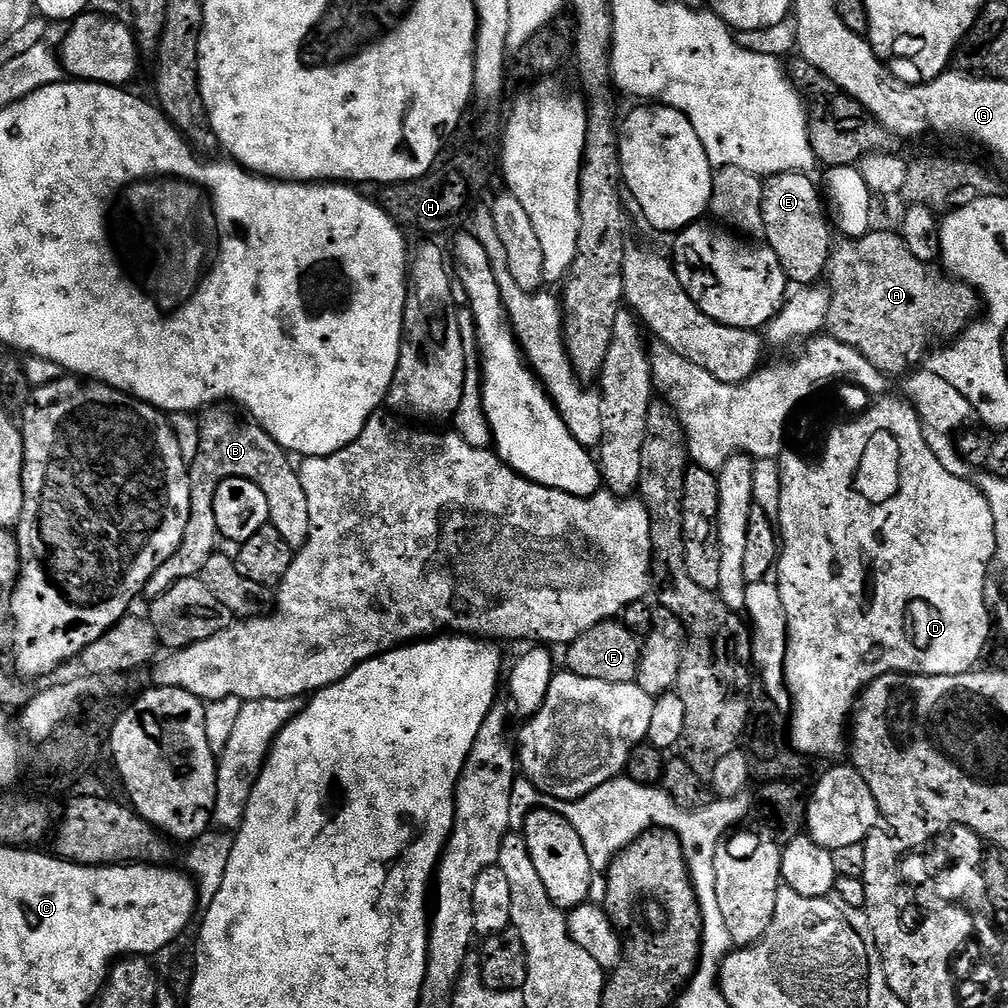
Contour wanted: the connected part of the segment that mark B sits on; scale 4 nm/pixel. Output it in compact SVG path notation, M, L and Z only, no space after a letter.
M220 402L207 409L198 421L200 453L190 464L192 485L186 534L174 555L161 562L158 570L154 570L154 574L146 582L142 596L148 602L166 594L166 590L170 590L174 582L191 576L199 577L202 566L206 564L206 558L212 556L212 536L217 535L214 522L214 494L225 476L246 478L254 482L254 486L258 486L262 494L266 494L266 502L270 506L268 518L271 527L276 528L278 534L282 534L286 546L299 550L307 542L310 534L310 508L306 506L306 490L302 490L300 473L291 466L289 453L281 448L280 443L259 422L228 402Z

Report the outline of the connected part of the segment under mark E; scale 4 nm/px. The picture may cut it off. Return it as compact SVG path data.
M780 172L777 176L767 177L762 198L762 222L764 223L763 239L768 247L778 254L778 262L782 262L782 270L789 281L796 286L812 286L816 280L825 275L828 259L832 256L834 247L834 228L830 223L829 213L826 211L826 200L816 189L813 177L806 172Z

